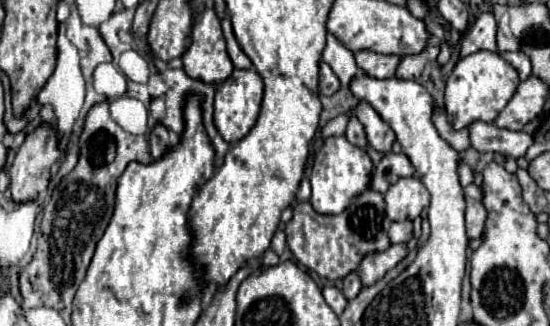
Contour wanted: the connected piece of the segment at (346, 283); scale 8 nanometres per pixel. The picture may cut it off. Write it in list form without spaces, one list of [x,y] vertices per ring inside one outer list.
[[[355,272],[347,274],[347,278],[343,278],[343,294],[347,296],[347,300],[353,300],[361,292],[361,288],[363,288],[363,284]]]

